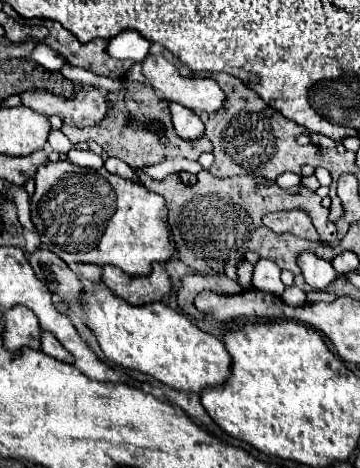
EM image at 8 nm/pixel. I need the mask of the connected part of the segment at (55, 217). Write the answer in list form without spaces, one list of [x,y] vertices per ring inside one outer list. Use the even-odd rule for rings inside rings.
[[[67,159],[45,163],[37,169],[31,221],[41,243],[65,263],[117,265],[125,273],[147,275],[153,263],[167,263],[175,251],[167,231],[163,197],[131,179],[107,171],[99,175],[99,169],[81,167]]]

